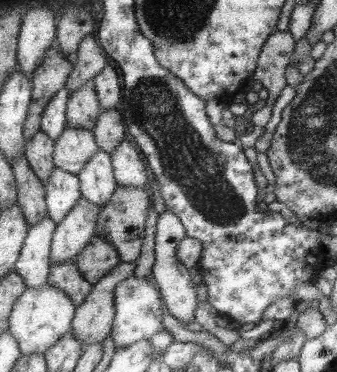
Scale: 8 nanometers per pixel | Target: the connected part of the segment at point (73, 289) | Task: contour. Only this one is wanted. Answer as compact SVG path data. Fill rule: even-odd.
M73 260L51 263L47 284L65 292L75 307L80 306L93 289L93 284L82 276Z

